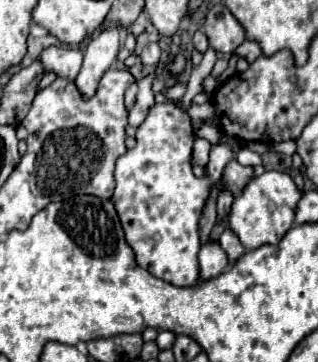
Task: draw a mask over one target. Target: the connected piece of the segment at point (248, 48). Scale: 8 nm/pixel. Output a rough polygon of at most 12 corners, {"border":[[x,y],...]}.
{"border":[[245,41],[235,49],[249,63],[261,55],[255,41]]}

